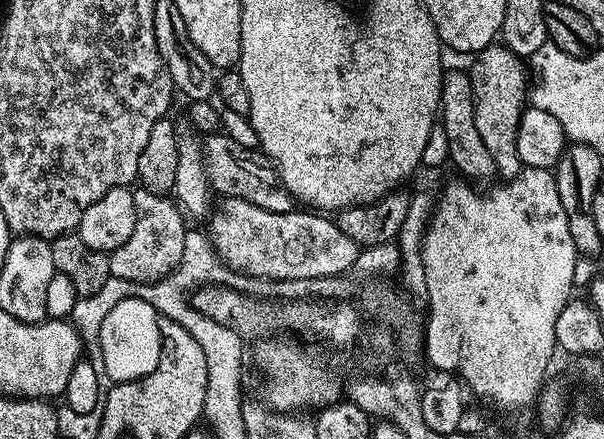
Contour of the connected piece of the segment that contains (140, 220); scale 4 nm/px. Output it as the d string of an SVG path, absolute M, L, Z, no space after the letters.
M141 187L134 189L136 199L136 228L124 247L109 254L110 276L129 281L135 287L155 285L173 273L184 255L184 235L187 218L181 208L169 196L153 193Z

